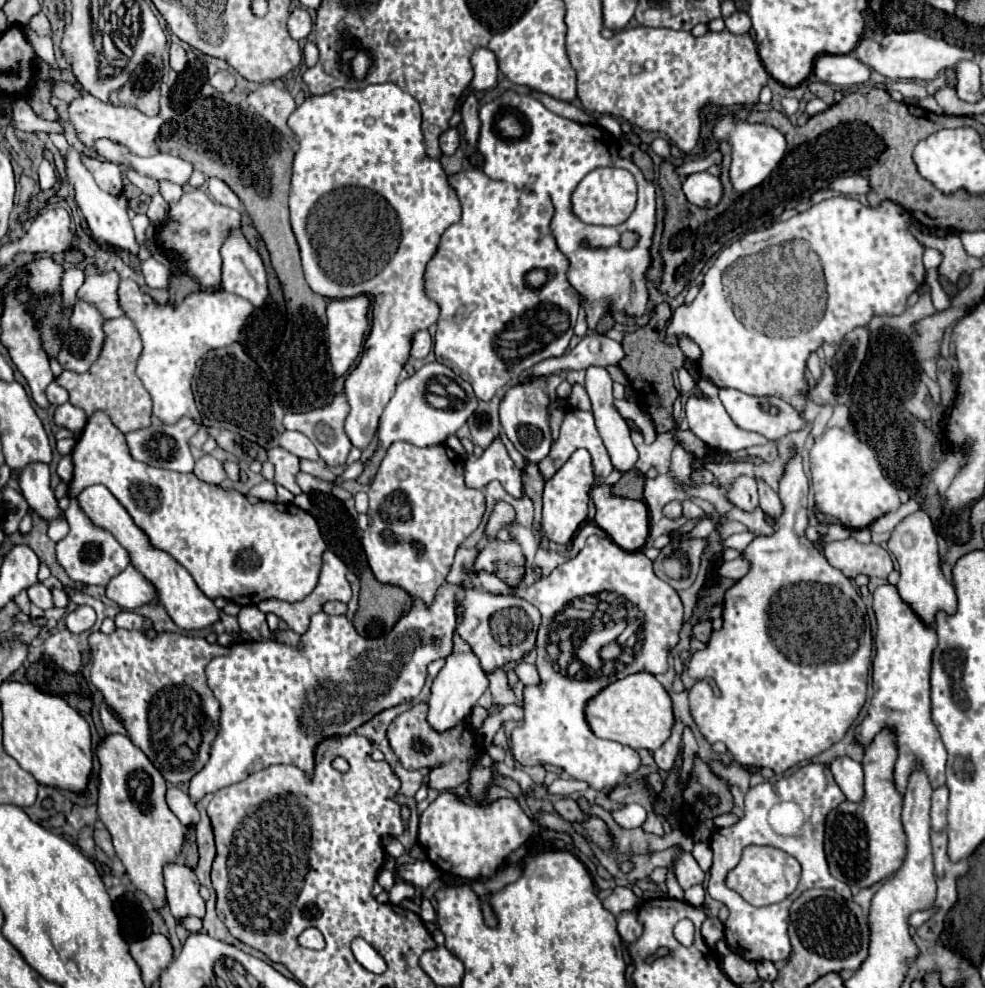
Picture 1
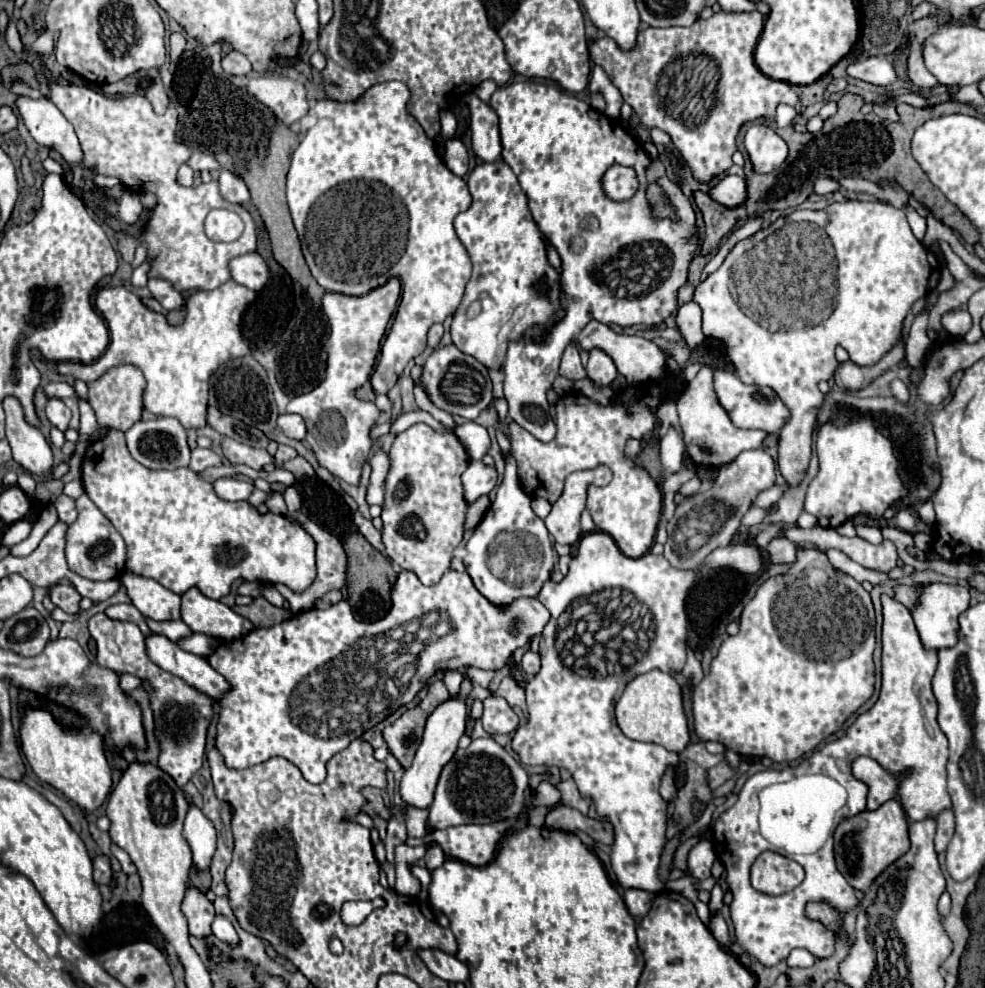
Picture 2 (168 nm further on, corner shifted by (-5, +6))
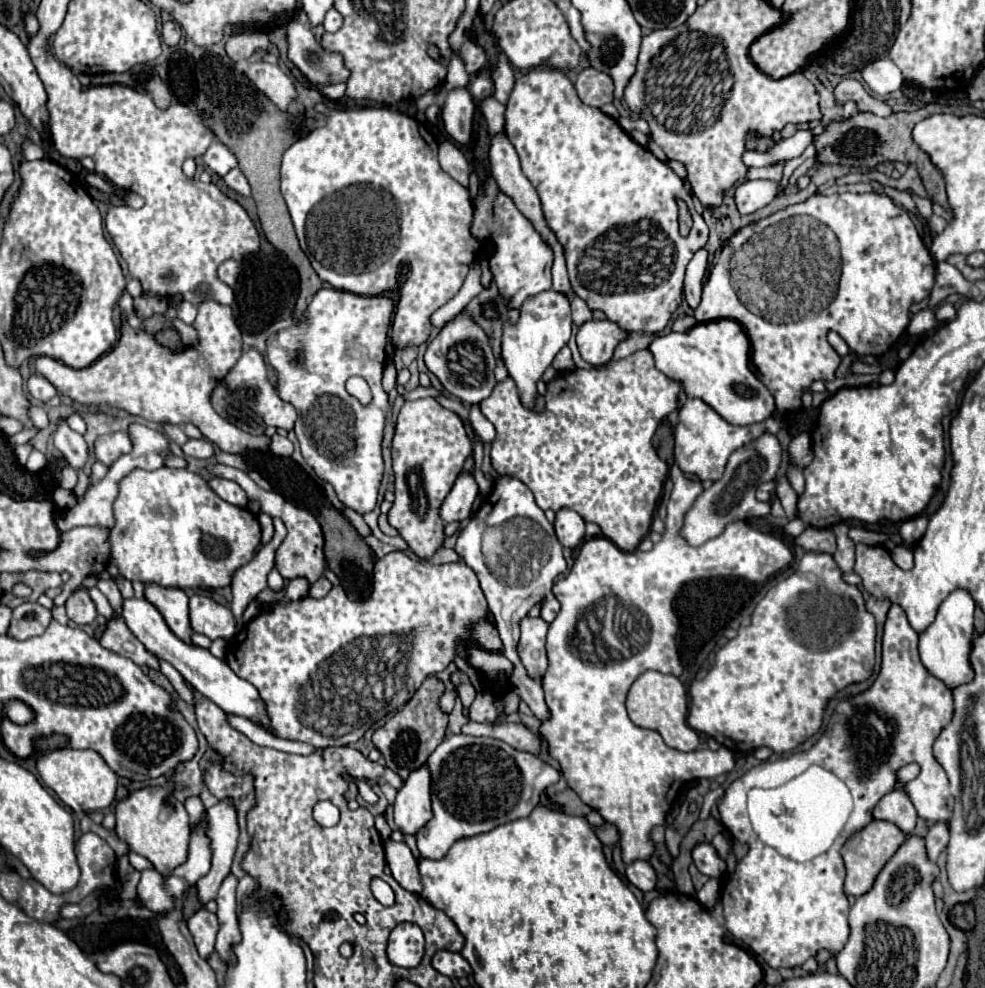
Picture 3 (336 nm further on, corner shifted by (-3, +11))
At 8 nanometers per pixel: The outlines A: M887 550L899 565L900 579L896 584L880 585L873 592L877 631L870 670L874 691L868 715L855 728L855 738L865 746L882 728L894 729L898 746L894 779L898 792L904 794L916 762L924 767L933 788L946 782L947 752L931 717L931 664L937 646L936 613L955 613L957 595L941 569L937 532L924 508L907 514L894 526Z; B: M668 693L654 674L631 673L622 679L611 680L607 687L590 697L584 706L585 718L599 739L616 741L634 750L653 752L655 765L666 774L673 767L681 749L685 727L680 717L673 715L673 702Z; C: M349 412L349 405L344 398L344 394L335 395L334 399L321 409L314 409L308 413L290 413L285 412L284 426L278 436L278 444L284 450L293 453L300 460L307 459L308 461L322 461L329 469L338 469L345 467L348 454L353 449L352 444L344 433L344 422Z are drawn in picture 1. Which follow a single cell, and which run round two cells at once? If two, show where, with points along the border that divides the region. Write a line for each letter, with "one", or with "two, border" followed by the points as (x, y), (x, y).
A: two, border (895, 584), (894, 586), (899, 596), (926, 623), (933, 625)
B: two, border (674, 716), (670, 734), (658, 748), (652, 751)
C: two, border (282, 429), (298, 430), (303, 433), (315, 446), (321, 460)

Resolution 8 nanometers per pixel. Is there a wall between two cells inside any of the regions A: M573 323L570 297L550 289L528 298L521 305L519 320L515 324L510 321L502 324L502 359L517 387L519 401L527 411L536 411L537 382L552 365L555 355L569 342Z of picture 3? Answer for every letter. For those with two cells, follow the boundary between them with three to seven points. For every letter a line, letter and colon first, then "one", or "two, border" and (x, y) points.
A: one

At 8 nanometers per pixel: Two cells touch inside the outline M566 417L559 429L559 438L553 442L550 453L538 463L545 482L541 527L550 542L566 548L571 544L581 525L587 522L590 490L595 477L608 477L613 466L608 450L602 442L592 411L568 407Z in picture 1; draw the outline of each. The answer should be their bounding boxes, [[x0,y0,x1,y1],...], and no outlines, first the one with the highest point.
[[537,407,613,480],[541,448,595,548]]

